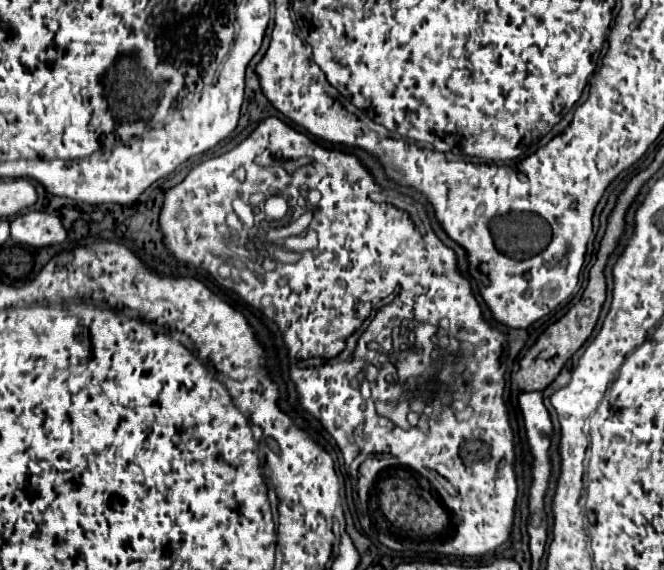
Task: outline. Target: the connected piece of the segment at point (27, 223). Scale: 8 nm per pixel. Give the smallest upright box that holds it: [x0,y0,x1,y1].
[11,212,67,248]

